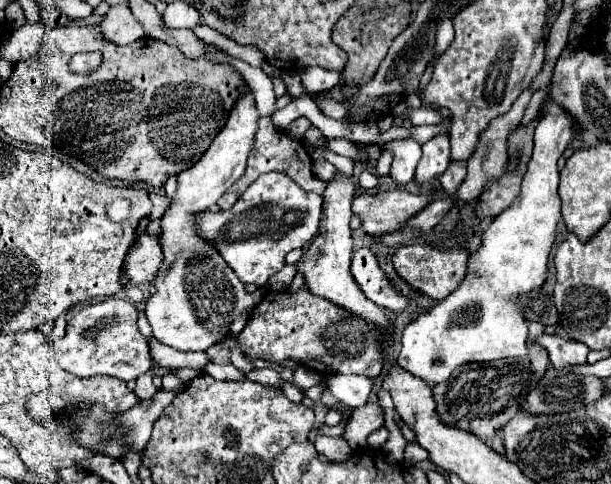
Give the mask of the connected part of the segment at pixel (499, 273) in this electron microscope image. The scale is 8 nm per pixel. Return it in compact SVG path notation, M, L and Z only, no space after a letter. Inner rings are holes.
M555 102L541 106L541 118L535 128L535 148L527 172L523 176L517 202L513 202L513 206L509 206L505 212L493 218L491 226L483 234L481 248L469 258L467 276L461 282L461 286L455 292L451 292L445 300L441 300L435 308L419 314L415 320L411 320L405 326L401 338L401 352L397 356L399 368L411 372L417 378L423 378L425 382L439 384L449 380L451 372L459 364L491 362L499 358L519 358L527 354L527 346L525 346L527 322L521 312L521 306L529 298L535 298L535 292L539 292L541 284L547 278L547 258L557 234L557 222L561 218L559 196L557 196L557 184L559 184L557 160L561 158L563 150L569 146L571 138L573 138L573 130L569 130L569 114Z

